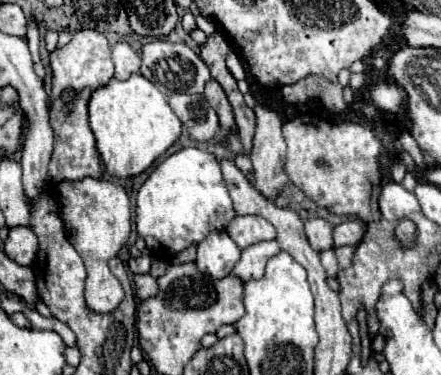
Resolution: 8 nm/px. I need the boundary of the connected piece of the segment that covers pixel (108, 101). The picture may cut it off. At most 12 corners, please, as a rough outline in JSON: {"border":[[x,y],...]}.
{"border":[[142,74],[94,90],[88,122],[106,172],[144,172],[182,132]]}

